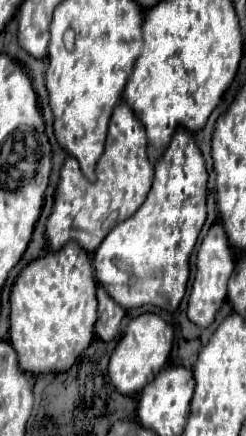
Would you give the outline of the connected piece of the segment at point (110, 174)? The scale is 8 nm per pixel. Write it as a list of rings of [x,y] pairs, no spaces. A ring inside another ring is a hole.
[[[121,101],[111,115],[105,151],[95,167],[95,181],[85,179],[79,163],[67,157],[55,191],[53,211],[47,219],[47,237],[53,251],[67,241],[77,241],[85,251],[95,251],[101,241],[123,221],[127,221],[145,201],[153,183],[153,167],[147,159],[147,135],[137,113]]]

